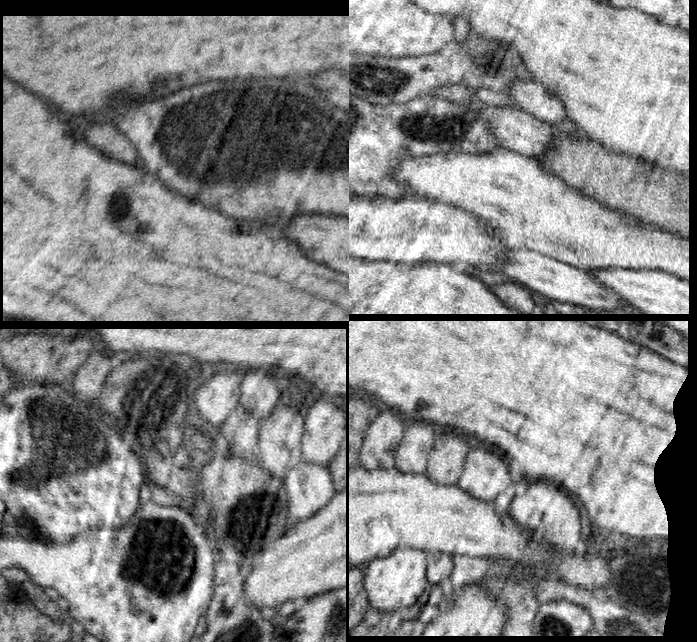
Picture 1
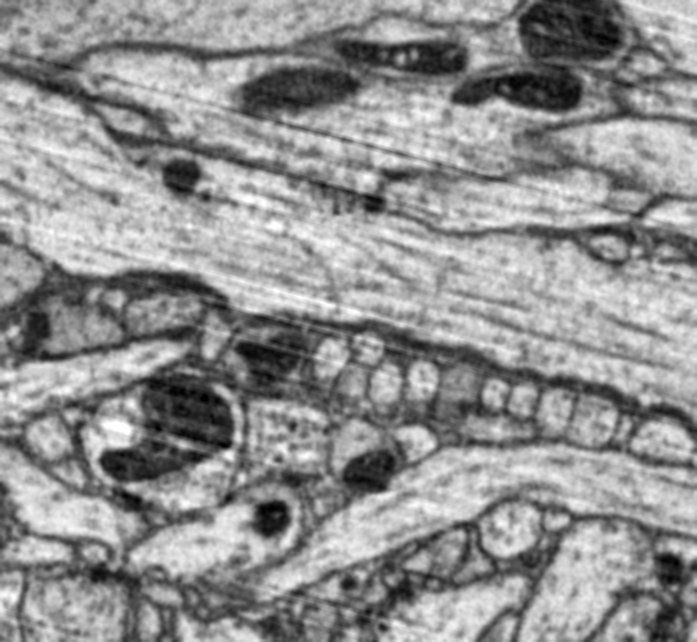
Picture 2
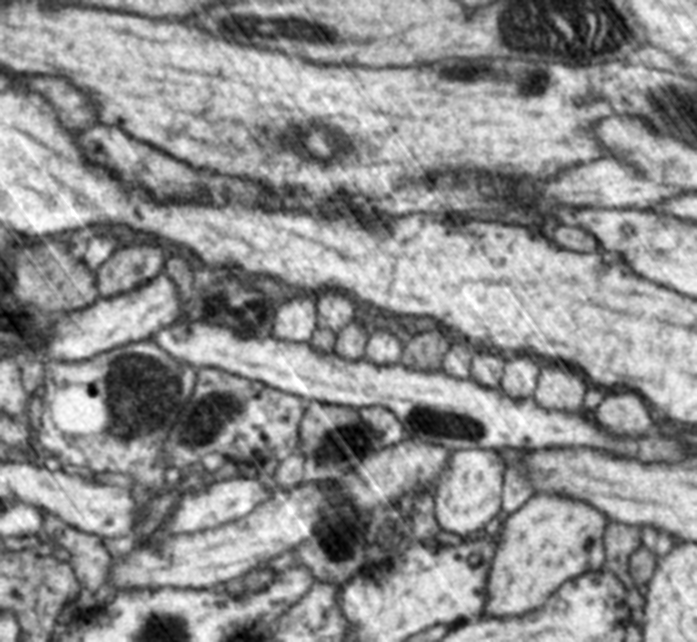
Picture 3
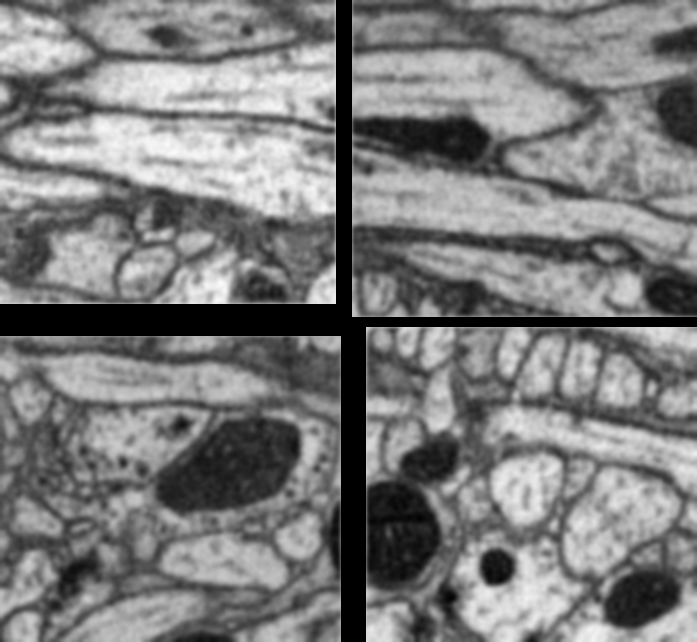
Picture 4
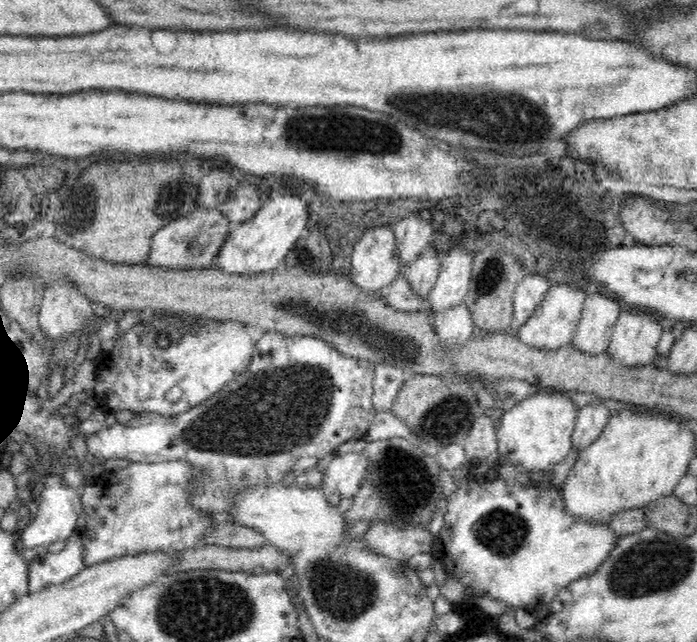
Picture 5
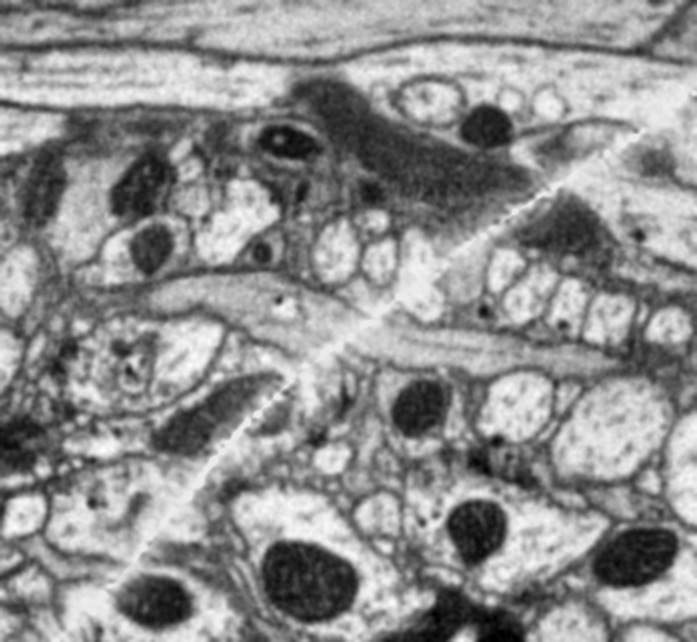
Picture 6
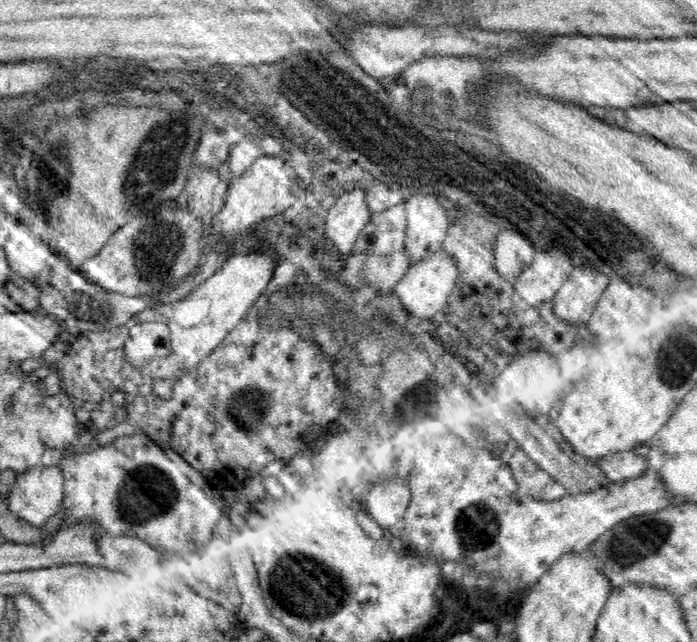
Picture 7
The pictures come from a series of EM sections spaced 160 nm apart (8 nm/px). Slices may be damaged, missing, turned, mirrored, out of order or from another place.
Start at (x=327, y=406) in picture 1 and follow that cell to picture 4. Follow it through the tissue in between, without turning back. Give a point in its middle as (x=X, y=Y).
(x=438, y=346)

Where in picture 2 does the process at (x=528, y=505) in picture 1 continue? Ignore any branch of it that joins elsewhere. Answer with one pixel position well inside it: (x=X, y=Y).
(x=668, y=439)

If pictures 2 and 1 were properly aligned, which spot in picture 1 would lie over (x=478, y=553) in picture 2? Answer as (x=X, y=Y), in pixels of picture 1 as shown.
(x=370, y=590)

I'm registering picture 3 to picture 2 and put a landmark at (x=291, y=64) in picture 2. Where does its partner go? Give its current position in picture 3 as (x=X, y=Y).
(x=256, y=46)

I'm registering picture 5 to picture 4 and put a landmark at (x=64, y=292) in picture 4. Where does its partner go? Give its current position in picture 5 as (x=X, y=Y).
(x=100, y=264)

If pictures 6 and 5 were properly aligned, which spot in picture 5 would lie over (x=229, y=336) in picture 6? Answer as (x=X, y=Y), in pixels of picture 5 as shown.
(x=278, y=328)

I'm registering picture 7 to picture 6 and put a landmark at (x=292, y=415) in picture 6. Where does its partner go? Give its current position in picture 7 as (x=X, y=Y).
(x=271, y=433)

